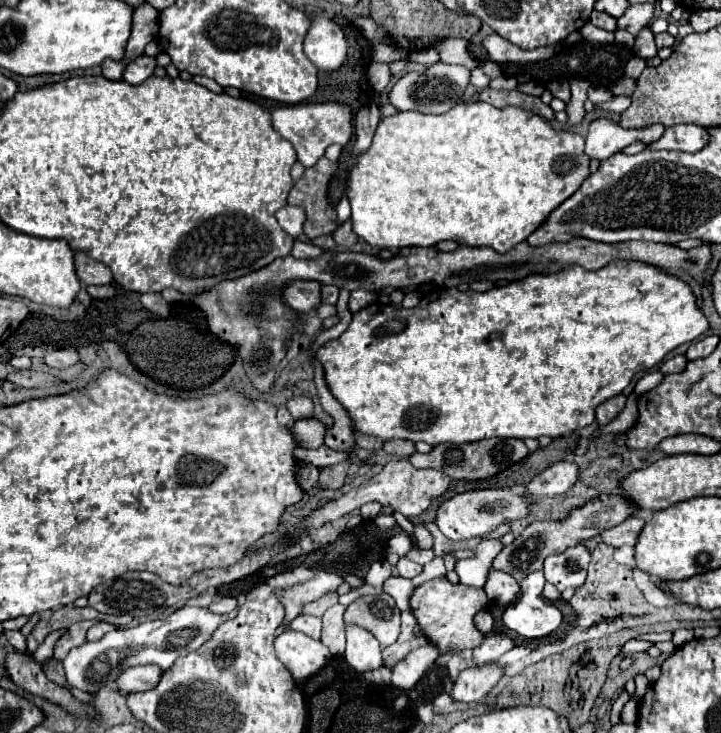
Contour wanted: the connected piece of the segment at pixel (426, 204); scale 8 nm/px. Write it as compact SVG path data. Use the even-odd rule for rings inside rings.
M469 101L443 115L401 111L379 121L373 145L351 169L353 231L373 247L433 247L439 241L455 241L469 247L487 245L497 253L507 253L581 187L589 177L589 163L581 135L555 131L547 119L521 107L497 109L489 103Z

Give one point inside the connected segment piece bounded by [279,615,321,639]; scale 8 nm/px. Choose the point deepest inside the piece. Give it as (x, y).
(311, 626)

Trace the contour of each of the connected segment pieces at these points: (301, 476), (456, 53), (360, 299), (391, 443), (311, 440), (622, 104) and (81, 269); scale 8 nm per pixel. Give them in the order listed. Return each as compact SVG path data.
M309 463L299 465L299 469L297 469L297 482L299 485L303 485L303 489L305 489L305 491L316 484L318 477L319 470L317 467L309 465Z
M449 39L449 41L441 41L435 45L441 61L445 61L447 65L463 65L467 69L475 69L479 67L479 63L467 53L467 41L463 39Z
M357 289L351 292L349 299L349 309L352 313L372 304L376 300L377 294L375 292L364 289Z
M389 439L383 443L383 451L397 457L411 457L415 453L415 443L403 439Z
M303 419L303 421L297 421L293 425L293 433L295 437L299 439L301 447L307 447L307 449L317 449L323 445L323 435L325 435L325 425L319 423L319 421L313 421L313 419Z
M615 97L611 103L603 103L603 105L597 105L597 107L605 109L605 111L623 113L623 111L627 111L627 109L629 109L629 105L631 105L630 97Z
M75 253L75 271L85 285L105 285L111 283L111 269L99 261L87 257L87 253Z

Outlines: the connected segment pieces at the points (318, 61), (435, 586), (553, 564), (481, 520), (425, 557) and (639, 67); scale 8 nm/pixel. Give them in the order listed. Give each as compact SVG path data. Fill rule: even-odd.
M315 17L305 35L303 49L319 71L334 71L345 62L348 43L337 23L325 17Z
M437 577L431 581L425 581L419 585L411 597L411 611L427 635L427 639L443 653L449 649L455 651L471 651L473 647L481 645L483 635L473 625L473 617L487 605L487 595L483 589L465 587L465 585L453 585L447 581L447 577Z
M585 545L569 547L559 555L551 555L545 559L545 577L553 583L559 591L567 587L581 587L587 577L589 565L589 551Z
M507 487L507 489L481 489L455 495L453 499L445 501L437 511L437 527L439 531L451 541L465 541L471 537L481 537L491 533L497 525L513 519L521 519L527 515L529 501L523 495L521 487Z
M413 547L413 549L411 549L411 553L409 553L407 557L415 563L425 565L425 563L429 563L435 558L435 554L432 549L419 549L417 547Z
M633 57L625 66L624 75L628 78L638 79L639 75L647 67L647 63L641 57Z

